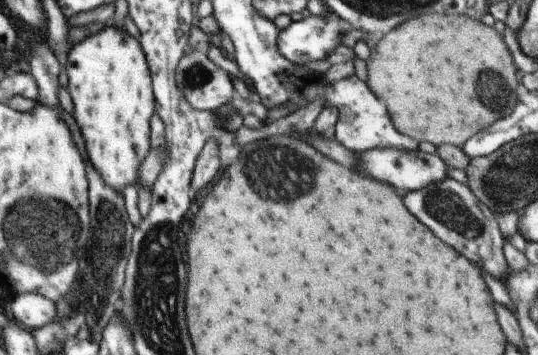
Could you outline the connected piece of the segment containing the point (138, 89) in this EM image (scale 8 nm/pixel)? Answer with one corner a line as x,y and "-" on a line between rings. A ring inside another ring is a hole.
110,22
74,44
67,61
67,89
86,143
86,161
99,170
105,183
121,193
125,186
136,185
139,168
151,150
150,116
154,116
157,102
146,59
141,42

